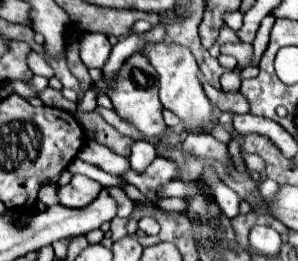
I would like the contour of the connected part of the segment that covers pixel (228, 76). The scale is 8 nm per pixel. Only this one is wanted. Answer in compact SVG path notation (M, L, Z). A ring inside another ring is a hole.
M236 66L236 68L228 70L228 72L222 76L220 82L222 82L222 90L224 90L224 92L236 92L236 90L240 88L240 82L242 82L240 70L242 70L242 66Z

